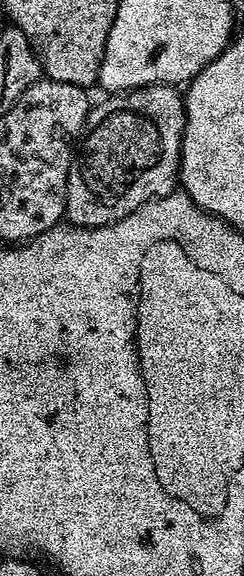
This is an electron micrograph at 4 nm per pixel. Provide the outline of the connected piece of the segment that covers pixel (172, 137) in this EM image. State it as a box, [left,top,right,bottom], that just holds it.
[64,83,185,227]

